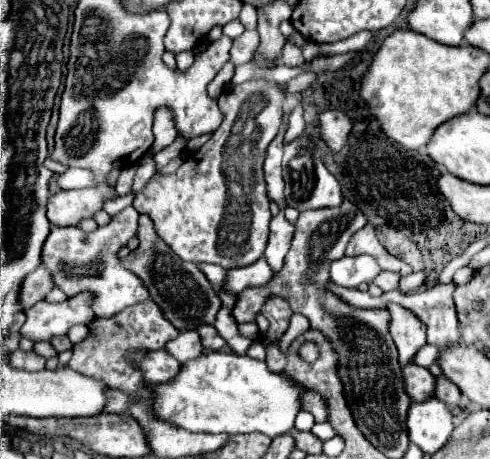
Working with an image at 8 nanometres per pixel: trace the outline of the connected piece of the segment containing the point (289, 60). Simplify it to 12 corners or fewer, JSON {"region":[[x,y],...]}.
{"region":[[292,42],[284,44],[282,64],[298,68],[304,64],[302,52]]}

